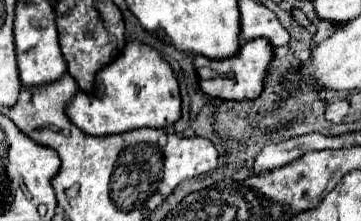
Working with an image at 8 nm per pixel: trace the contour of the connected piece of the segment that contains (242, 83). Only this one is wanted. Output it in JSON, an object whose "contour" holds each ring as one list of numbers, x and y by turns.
{"contour":[[257,38,251,42,241,44,237,56,233,56,231,60,207,60,203,56,195,56,195,68,197,70,211,70,213,76,211,78,203,78,199,80,199,86,205,94,213,96,213,98,223,98,223,100,255,100,259,98,259,94,263,92,263,82,267,76,267,70,273,62,273,46,269,40]]}

